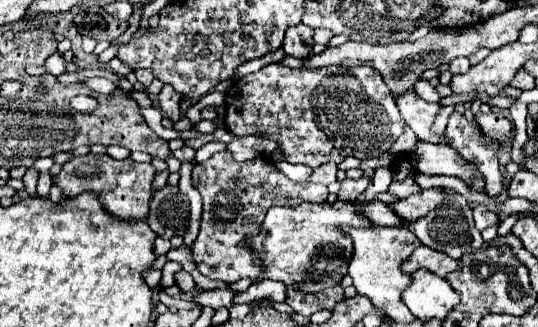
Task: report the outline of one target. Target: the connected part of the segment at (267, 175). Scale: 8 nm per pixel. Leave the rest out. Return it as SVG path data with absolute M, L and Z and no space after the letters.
M220 151L204 163L194 163L192 185L202 195L202 219L200 233L192 245L192 257L202 275L216 281L256 281L256 267L252 267L252 255L240 251L240 239L244 235L256 235L266 211L272 205L300 205L304 201L324 203L328 189L322 183L296 183L284 177L268 157L256 157L254 161L238 163L232 159L230 151Z

